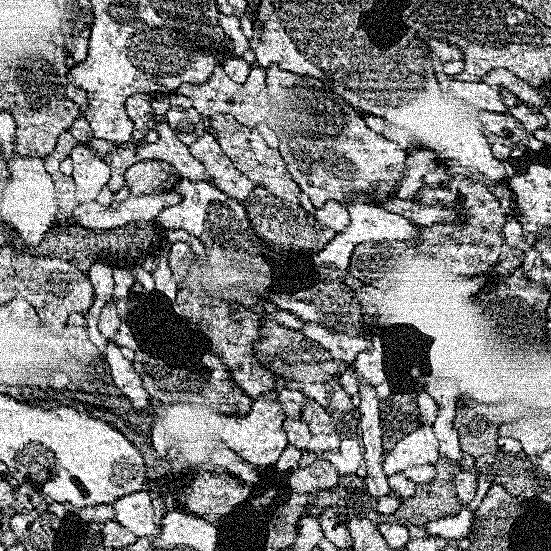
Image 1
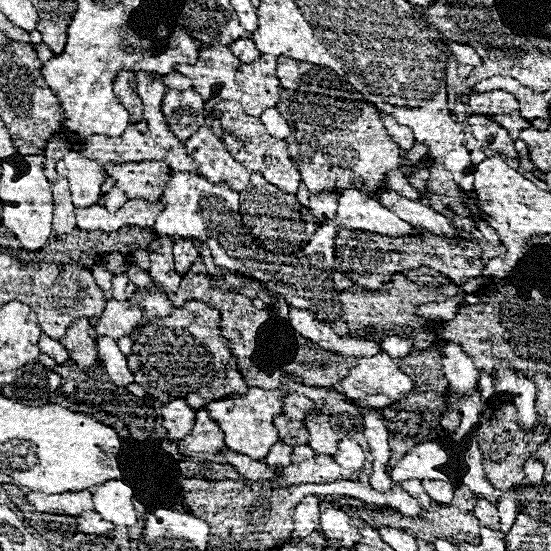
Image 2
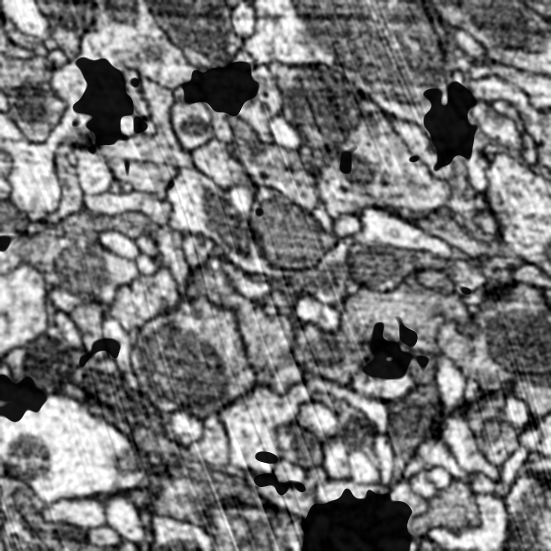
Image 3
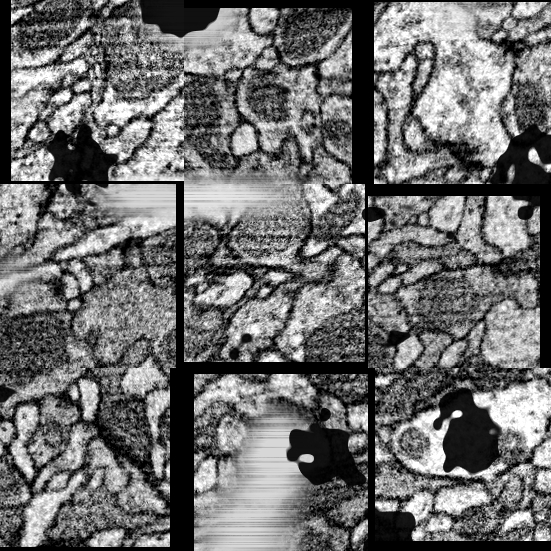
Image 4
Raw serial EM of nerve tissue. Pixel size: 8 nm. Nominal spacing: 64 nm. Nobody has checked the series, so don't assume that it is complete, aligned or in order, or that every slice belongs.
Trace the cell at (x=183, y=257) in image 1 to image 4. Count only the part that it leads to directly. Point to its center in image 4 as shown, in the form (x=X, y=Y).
(x=355, y=245)

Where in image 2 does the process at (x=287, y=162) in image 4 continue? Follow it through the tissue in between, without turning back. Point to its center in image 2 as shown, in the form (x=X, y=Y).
(x=247, y=139)

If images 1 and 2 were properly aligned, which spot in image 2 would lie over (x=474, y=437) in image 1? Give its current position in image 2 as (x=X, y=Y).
(x=498, y=461)

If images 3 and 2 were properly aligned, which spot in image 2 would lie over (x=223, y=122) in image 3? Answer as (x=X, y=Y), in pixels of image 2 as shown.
(x=218, y=111)

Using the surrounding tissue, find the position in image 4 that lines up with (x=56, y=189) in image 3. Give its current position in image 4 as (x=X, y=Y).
(x=482, y=225)

